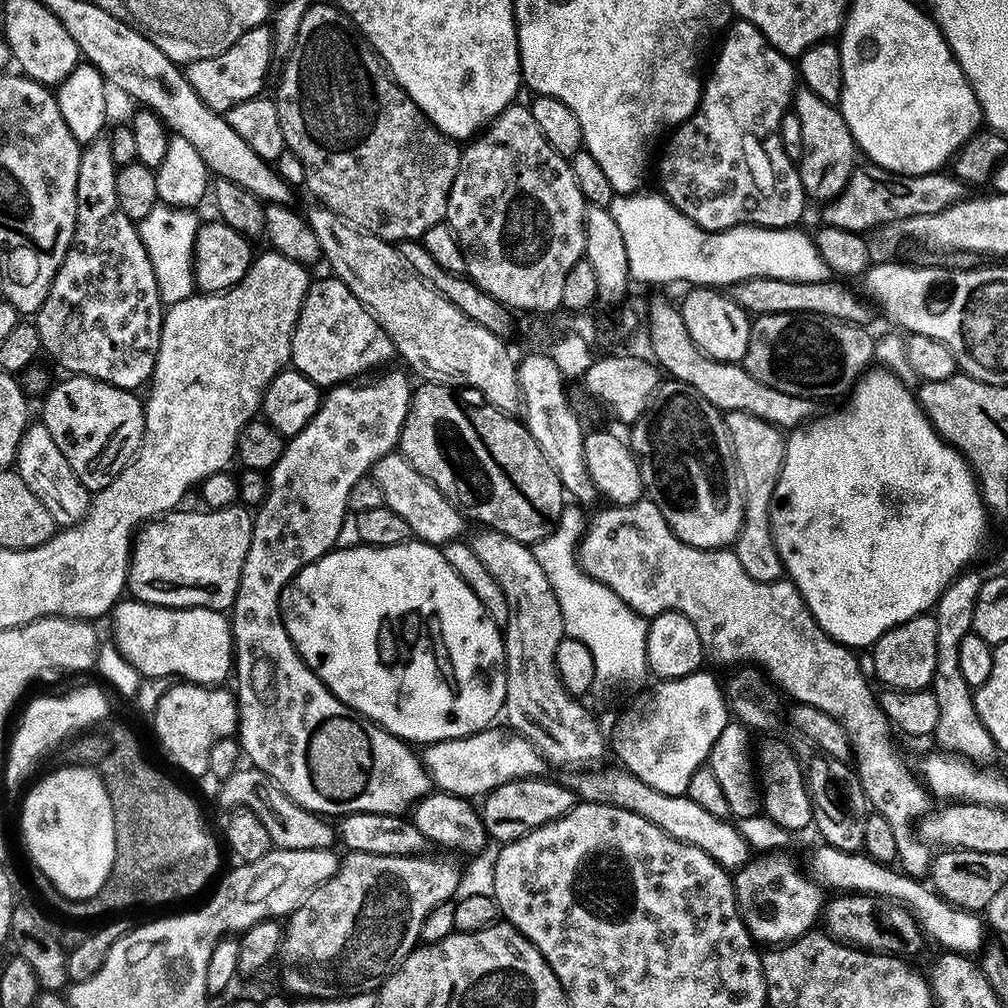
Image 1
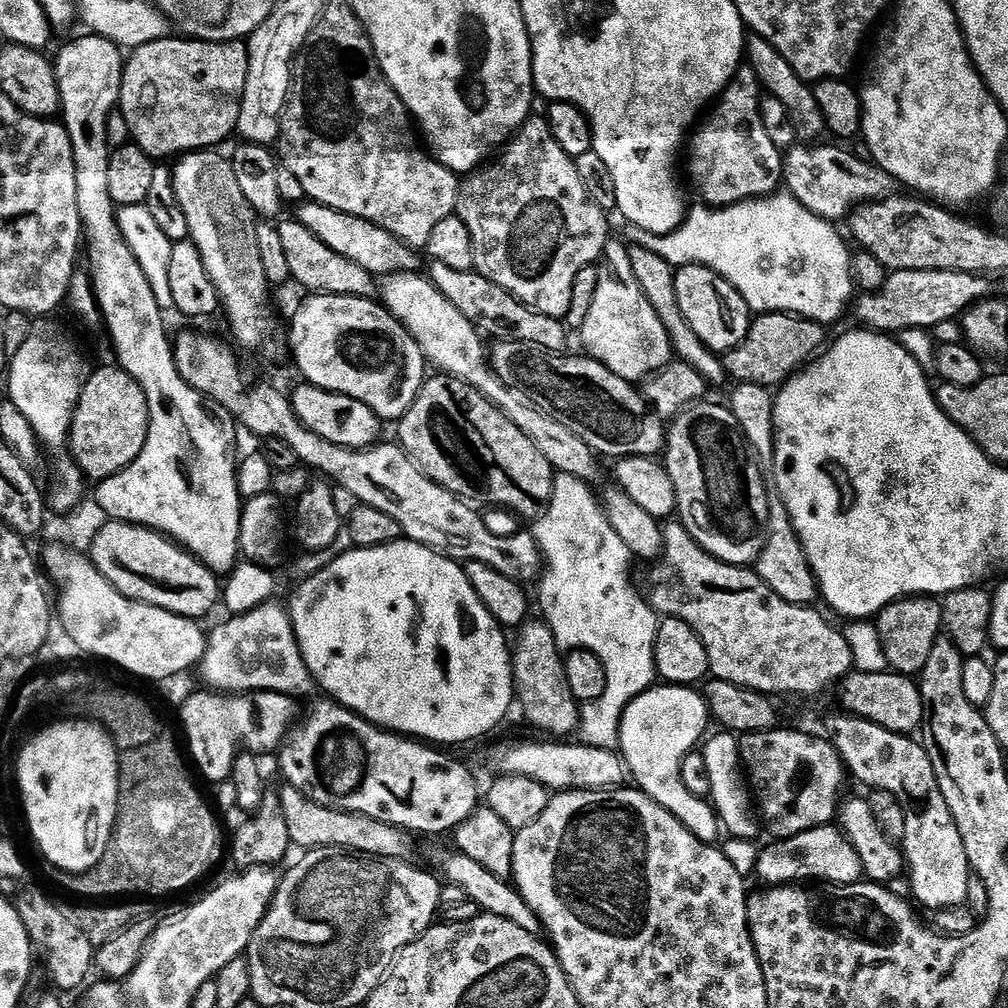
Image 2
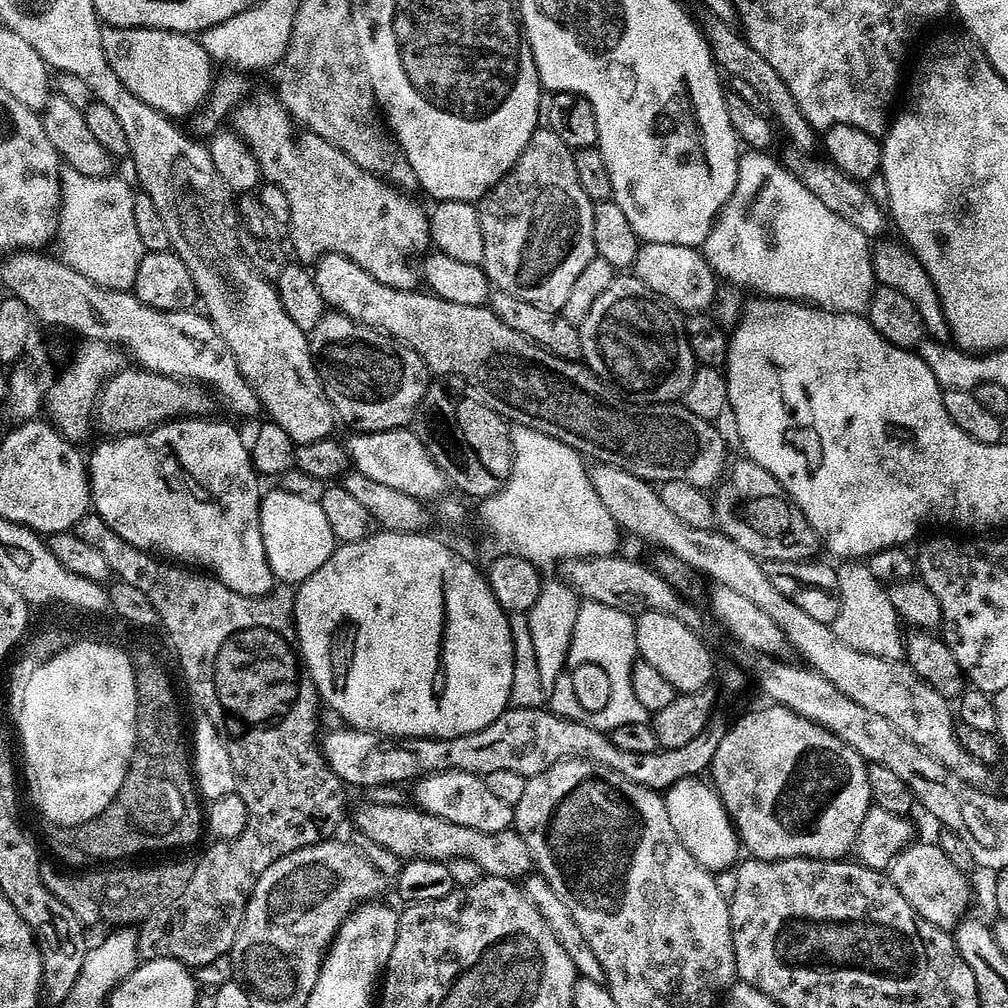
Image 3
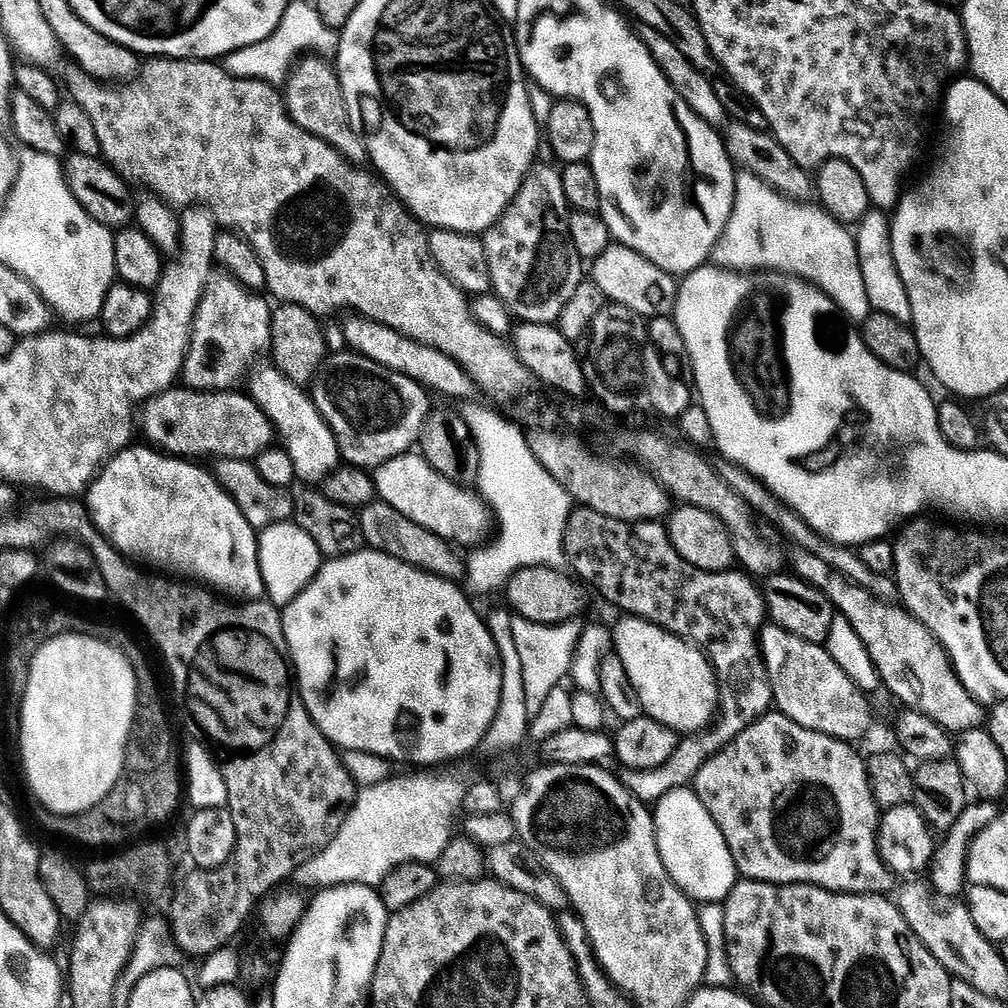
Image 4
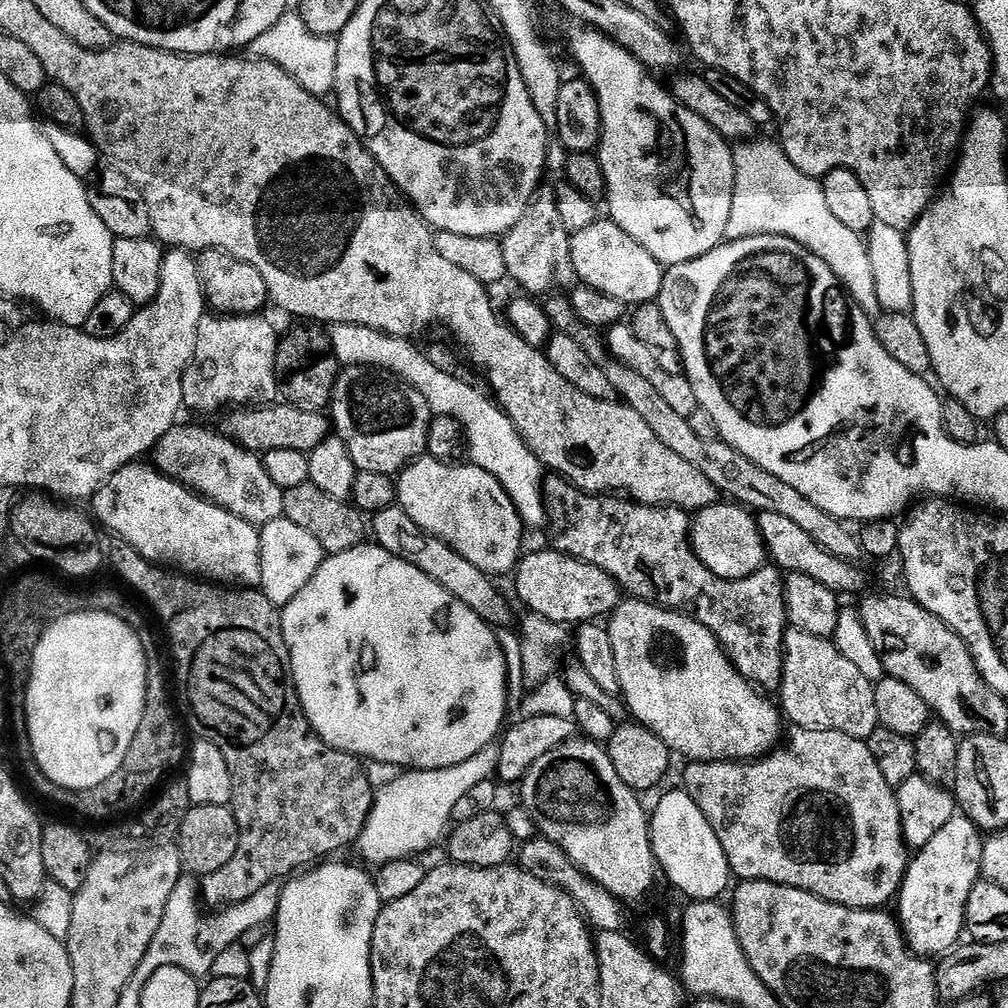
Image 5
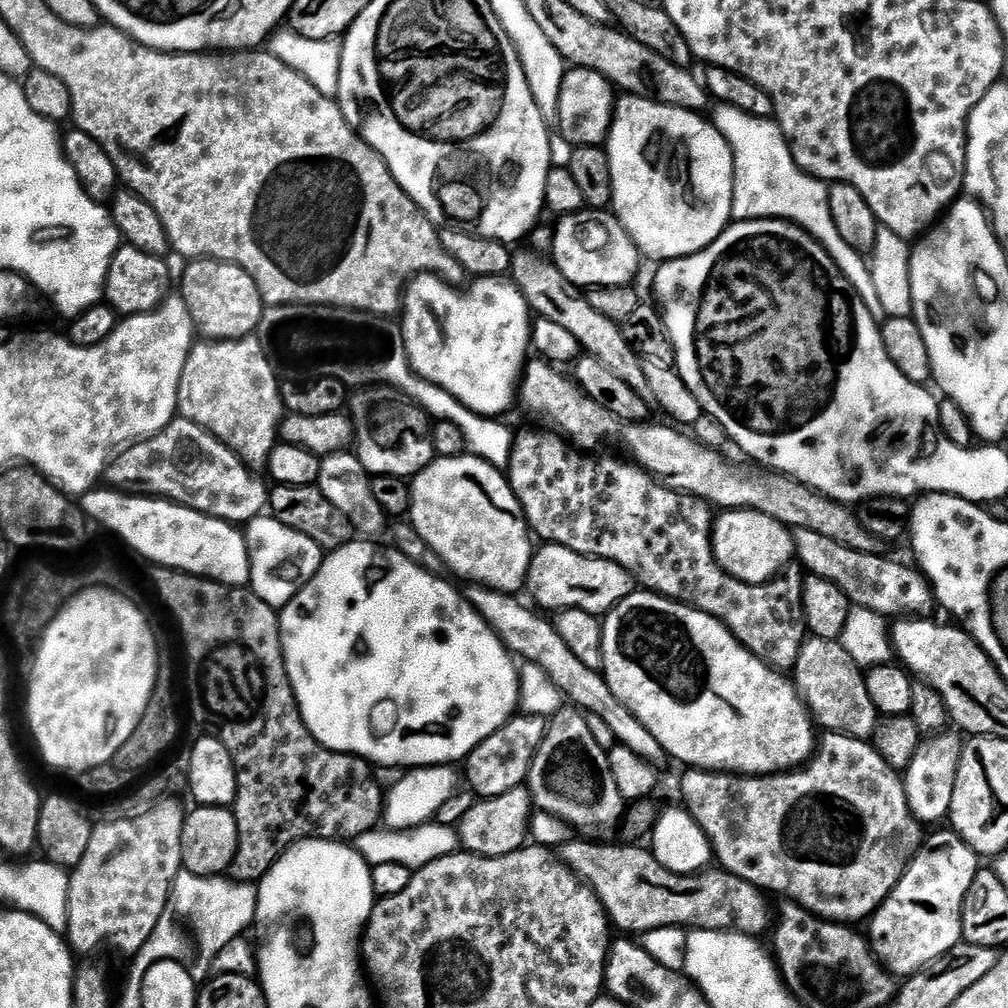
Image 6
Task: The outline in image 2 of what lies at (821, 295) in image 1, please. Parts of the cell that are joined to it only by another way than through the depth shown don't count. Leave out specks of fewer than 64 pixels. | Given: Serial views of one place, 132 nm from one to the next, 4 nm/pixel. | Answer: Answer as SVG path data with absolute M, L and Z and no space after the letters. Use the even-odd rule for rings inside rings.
M904 270L891 271L886 279L881 283L878 292L870 292L861 296L855 301L856 316L862 320L865 327L873 331L879 331L885 334L896 334L901 330L908 328L929 329L935 327L939 321L951 321L960 315L963 315L972 305L985 299L993 299L996 293L996 286L991 281L991 277L984 274L964 273L962 271L918 271Z

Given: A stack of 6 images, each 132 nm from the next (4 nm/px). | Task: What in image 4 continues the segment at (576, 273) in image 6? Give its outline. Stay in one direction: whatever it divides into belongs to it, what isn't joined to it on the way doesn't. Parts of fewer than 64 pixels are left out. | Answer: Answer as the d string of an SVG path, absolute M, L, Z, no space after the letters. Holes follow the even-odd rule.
M609 243L608 248L595 257L590 264L590 278L602 290L605 301L613 305L629 308L641 318L672 316L676 311L677 277L654 266L635 247Z

